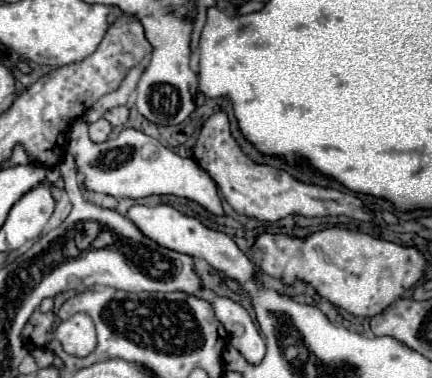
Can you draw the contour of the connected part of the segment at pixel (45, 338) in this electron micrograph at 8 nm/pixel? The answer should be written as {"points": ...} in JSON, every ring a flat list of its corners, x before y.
{"points":[[35,311,25,325,21,339,23,339,25,347,29,347,29,349,31,349,31,345,45,347,53,339,53,311,49,311,49,313]]}

